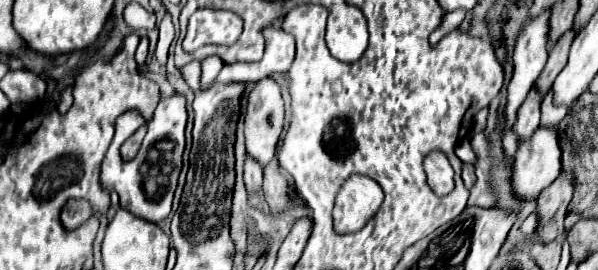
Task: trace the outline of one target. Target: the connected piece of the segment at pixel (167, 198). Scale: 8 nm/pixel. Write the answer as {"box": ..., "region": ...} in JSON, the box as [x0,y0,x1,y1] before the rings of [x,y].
{"box":[100,95,186,223],"region":[[[170,95],[162,99],[154,111],[152,121],[148,123],[148,133],[144,137],[144,145],[140,147],[138,155],[132,161],[120,159],[120,145],[140,127],[144,125],[144,117],[138,115],[138,111],[124,111],[116,119],[116,131],[114,139],[110,143],[110,149],[102,161],[100,167],[100,185],[109,190],[116,191],[120,195],[120,207],[132,211],[134,215],[140,215],[142,219],[148,219],[152,223],[162,221],[172,207],[172,197],[178,185],[178,175],[182,171],[182,155],[186,147],[184,131],[186,131],[186,97],[184,95]]]}

